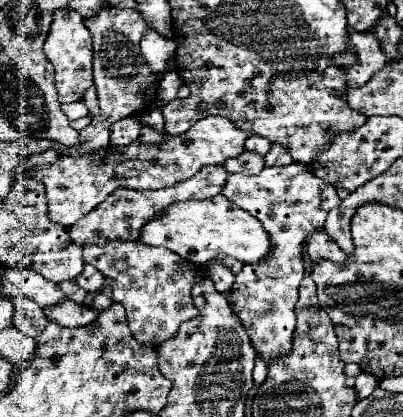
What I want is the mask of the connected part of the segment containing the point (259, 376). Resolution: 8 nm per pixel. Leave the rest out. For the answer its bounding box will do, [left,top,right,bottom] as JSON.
[253,354,267,386]

